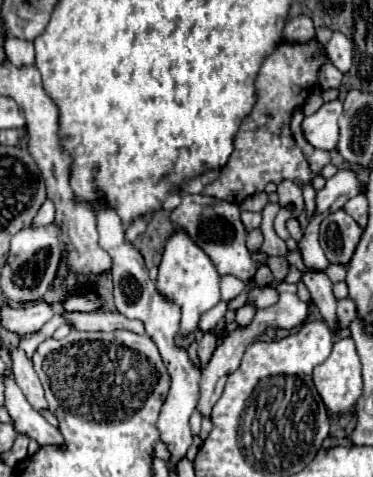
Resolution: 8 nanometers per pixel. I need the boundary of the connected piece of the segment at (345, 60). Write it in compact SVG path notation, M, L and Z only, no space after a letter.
M334 32L330 42L326 44L326 56L328 60L340 70L340 72L348 72L350 66L352 66L352 56L354 56L354 50L352 50L352 42L340 34L340 32Z

